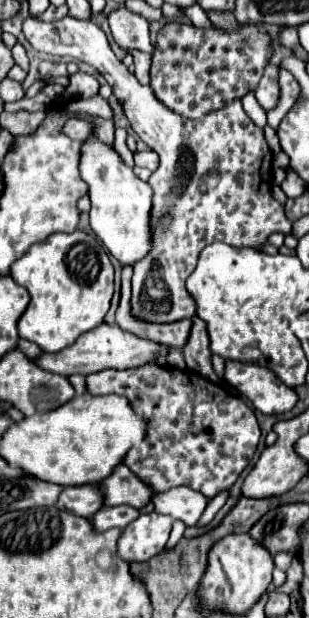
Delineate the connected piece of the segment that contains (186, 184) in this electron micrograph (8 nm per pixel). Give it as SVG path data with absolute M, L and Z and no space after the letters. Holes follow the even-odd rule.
M66 16L66 18L58 20L58 22L42 22L42 20L36 20L36 18L28 18L28 20L24 22L24 34L26 34L26 40L28 40L38 52L54 54L54 56L66 56L66 58L72 58L72 60L78 58L78 60L82 60L82 62L94 66L94 68L106 78L106 82L112 86L114 96L122 102L124 114L126 114L126 118L128 118L132 130L138 134L139 138L142 138L142 140L148 144L148 148L152 148L152 150L160 156L160 166L158 166L158 170L156 170L156 172L150 176L150 180L148 180L148 184L150 184L152 190L154 190L154 196L152 196L152 210L150 210L150 242L152 242L152 248L150 248L150 252L148 252L142 260L138 260L138 262L134 264L134 276L132 276L132 300L130 300L130 308L132 308L132 316L134 316L134 318L138 318L138 320L142 320L142 322L150 322L150 324L168 324L168 322L176 322L176 320L184 320L184 318L192 318L192 316L194 316L196 304L194 304L190 292L186 290L186 278L194 272L198 254L200 254L200 250L202 250L206 244L212 244L212 242L220 240L220 242L226 242L226 244L230 244L230 246L252 246L252 248L260 248L260 244L264 244L266 238L268 238L272 232L292 232L292 222L286 218L284 206L282 206L280 202L276 202L276 200L272 198L272 192L270 192L270 188L272 188L272 176L270 176L270 174L272 174L272 152L270 152L270 148L268 148L268 142L264 140L262 128L258 128L258 126L248 118L248 114L242 110L240 100L232 100L228 106L224 106L224 108L220 108L220 110L214 110L214 112L208 112L208 114L206 114L204 118L200 118L200 120L190 120L190 118L184 118L184 116L176 114L176 112L170 110L166 104L162 104L162 102L156 98L156 94L152 92L150 86L138 84L136 76L134 76L132 72L128 72L128 68L114 56L114 52L112 52L112 48L110 48L110 44L108 44L106 34L104 34L94 22L90 22L90 20L84 20L84 22L82 22L82 20L74 20L74 18L70 18L70 16ZM160 280L162 280L164 286L170 290L170 298L168 298L168 300L162 300Z

